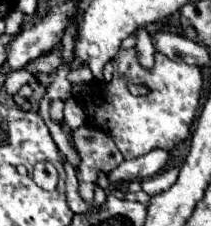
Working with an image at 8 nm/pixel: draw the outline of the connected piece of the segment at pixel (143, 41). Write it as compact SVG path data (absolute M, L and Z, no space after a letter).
M139 29L135 33L137 37L137 43L135 43L135 51L137 51L137 59L139 59L139 65L143 69L151 69L155 65L155 45L151 43L151 33L147 29Z

